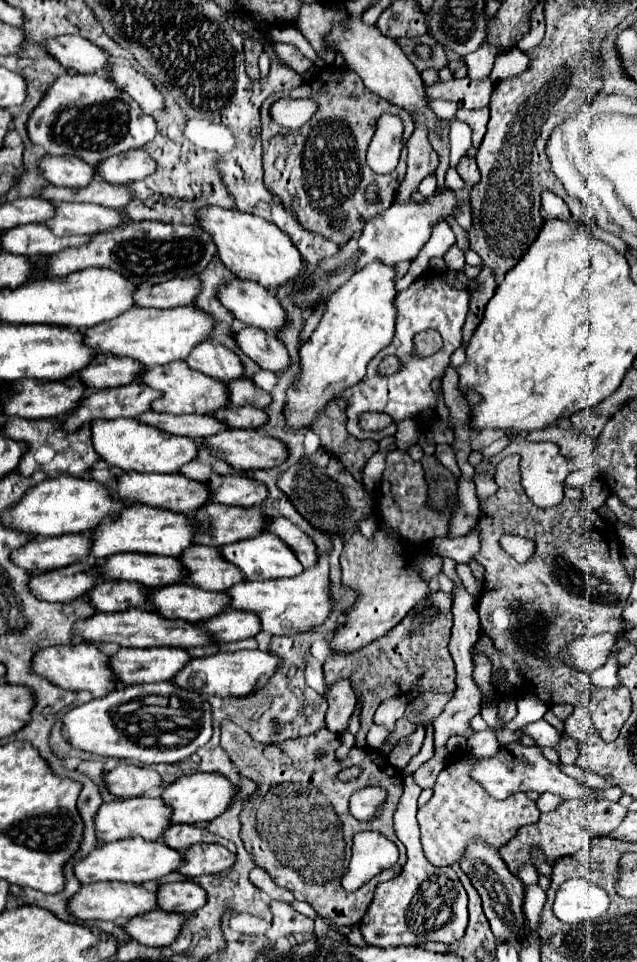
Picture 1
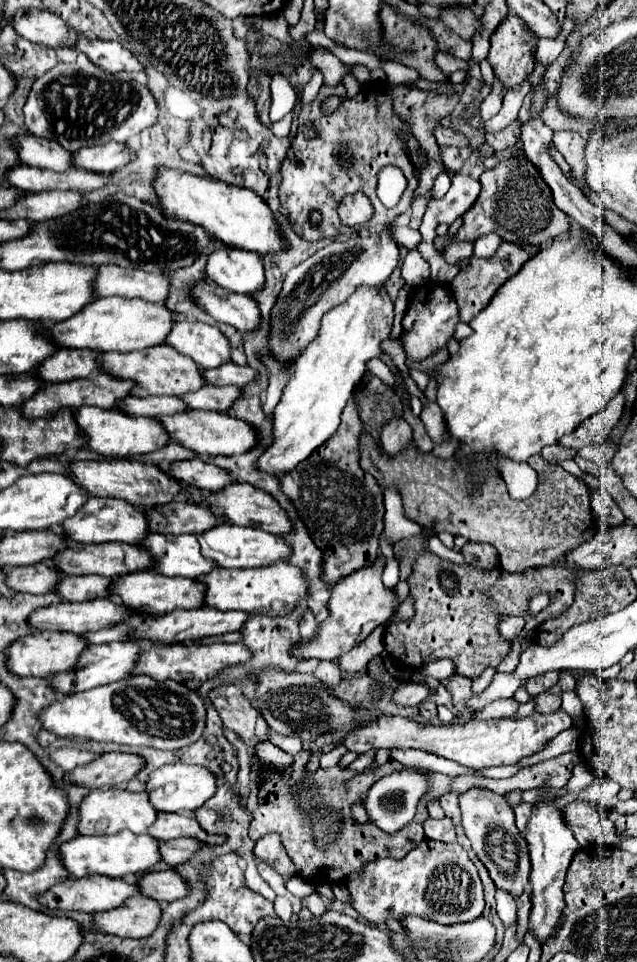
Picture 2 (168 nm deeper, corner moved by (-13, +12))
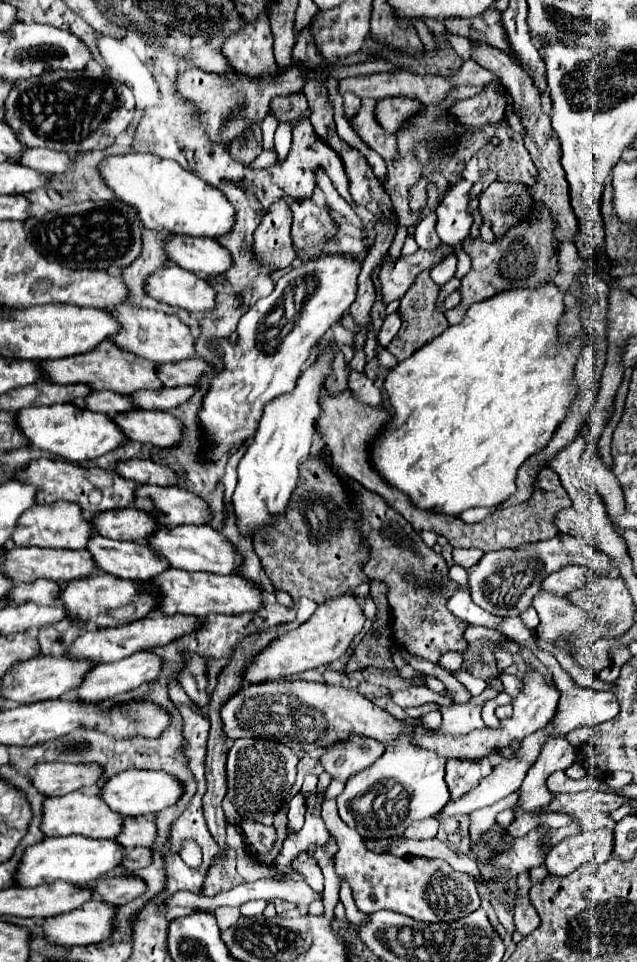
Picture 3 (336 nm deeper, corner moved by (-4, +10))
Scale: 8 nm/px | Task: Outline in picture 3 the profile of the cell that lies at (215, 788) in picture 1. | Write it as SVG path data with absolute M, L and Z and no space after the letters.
M126 770L122 774L112 776L102 788L102 798L106 804L120 812L122 816L140 816L140 814L158 814L166 806L174 806L178 798L184 794L184 784L170 776L164 770Z

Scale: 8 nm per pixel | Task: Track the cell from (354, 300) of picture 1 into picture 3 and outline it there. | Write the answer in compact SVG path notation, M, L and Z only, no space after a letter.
M322 346L320 352L322 354L318 354L316 360L302 370L296 388L290 394L282 394L282 398L274 398L274 402L264 406L264 414L252 444L238 462L238 486L232 500L242 534L256 532L262 524L272 522L274 514L282 514L298 482L298 466L310 454L316 422L322 412L320 392L324 390L334 362L332 346Z

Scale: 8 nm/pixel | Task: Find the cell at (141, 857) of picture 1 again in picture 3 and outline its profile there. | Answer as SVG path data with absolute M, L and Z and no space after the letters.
M81 835L45 837L42 842L26 848L16 880L22 886L52 884L54 880L66 880L70 884L84 886L90 884L92 880L98 880L98 876L108 874L116 866L120 866L124 856L126 856L126 848L118 846L118 842L114 840L94 840Z

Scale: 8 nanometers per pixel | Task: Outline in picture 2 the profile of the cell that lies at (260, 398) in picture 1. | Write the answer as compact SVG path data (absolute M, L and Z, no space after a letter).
M225 362L213 370L203 370L203 380L207 384L217 384L217 386L243 386L245 382L253 380L257 372L251 366L239 366L233 362Z

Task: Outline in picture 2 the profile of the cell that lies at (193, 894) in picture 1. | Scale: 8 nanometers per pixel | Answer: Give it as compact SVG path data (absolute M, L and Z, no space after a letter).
M161 870L161 872L147 872L137 882L141 894L147 898L157 900L159 904L171 902L175 898L183 898L187 894L187 884L175 870Z

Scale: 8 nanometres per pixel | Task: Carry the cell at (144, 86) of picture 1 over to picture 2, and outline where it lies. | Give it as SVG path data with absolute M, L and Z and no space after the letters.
M79 36L73 44L75 52L85 54L95 66L103 68L105 72L141 72L143 66L139 60L119 42L105 42L99 38L83 38Z

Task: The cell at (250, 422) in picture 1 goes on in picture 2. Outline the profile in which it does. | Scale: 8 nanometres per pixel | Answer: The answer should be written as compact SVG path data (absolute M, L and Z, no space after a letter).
M205 384L195 392L187 392L185 396L179 396L181 402L187 408L201 408L201 410L213 410L213 412L225 412L235 398L239 396L239 388L233 386L211 386Z

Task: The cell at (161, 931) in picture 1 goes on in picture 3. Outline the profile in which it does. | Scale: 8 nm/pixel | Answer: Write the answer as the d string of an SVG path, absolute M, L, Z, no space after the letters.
M94 896L86 906L46 918L42 922L44 934L52 944L76 946L76 944L94 944L104 942L114 932L114 912L116 906Z

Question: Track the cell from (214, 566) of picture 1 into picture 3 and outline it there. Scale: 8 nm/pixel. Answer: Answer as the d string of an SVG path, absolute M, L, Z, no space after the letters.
M96 536L90 540L88 550L100 570L118 578L148 582L170 568L150 546L146 546L146 542L122 542Z

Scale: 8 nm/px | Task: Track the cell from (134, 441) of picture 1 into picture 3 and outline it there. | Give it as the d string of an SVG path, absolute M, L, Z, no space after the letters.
M74 404L64 406L32 406L26 410L20 410L16 414L20 430L30 440L30 446L44 448L46 452L60 456L70 462L84 462L94 460L98 456L108 454L110 450L116 450L126 444L126 434L122 434L122 428L108 416L90 412L84 408L78 408Z

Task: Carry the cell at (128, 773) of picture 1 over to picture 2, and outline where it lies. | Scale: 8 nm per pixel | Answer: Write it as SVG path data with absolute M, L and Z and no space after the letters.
M109 752L109 754L95 758L89 764L83 764L83 766L77 766L65 772L63 780L83 786L83 788L117 786L117 784L123 784L135 778L143 766L145 766L145 760L137 754Z

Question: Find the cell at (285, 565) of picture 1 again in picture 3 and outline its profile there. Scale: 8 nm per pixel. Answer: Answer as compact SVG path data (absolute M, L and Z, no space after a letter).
M172 526L160 528L148 538L148 546L162 554L172 568L182 568L188 572L212 572L212 574L230 574L236 572L244 558L232 546L232 542L212 526Z

